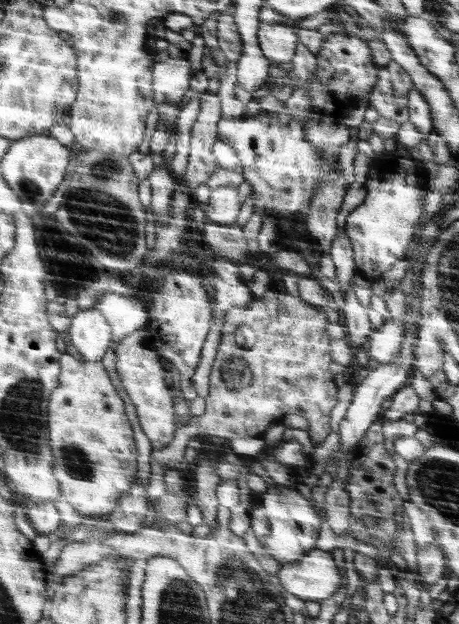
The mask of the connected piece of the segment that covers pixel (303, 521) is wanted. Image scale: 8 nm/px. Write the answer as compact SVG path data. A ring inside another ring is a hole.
M277 484L275 489L267 489L266 493L253 495L253 511L251 511L250 529L254 531L259 543L263 545L275 561L279 563L295 563L305 557L305 553L315 549L321 521L315 509L295 487Z

